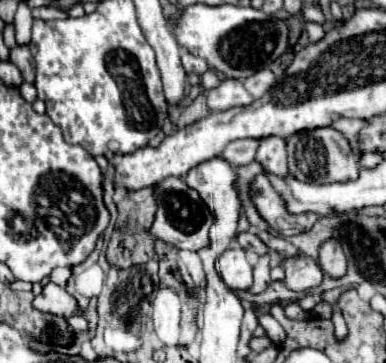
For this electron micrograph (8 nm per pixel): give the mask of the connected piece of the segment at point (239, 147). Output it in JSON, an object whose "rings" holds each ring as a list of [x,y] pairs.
{"rings":[[[238,139],[238,141],[232,141],[232,143],[220,153],[220,157],[226,159],[228,163],[232,163],[234,167],[246,165],[246,163],[252,163],[252,161],[254,161],[254,157],[256,157],[256,145],[258,145],[258,141]]]}

